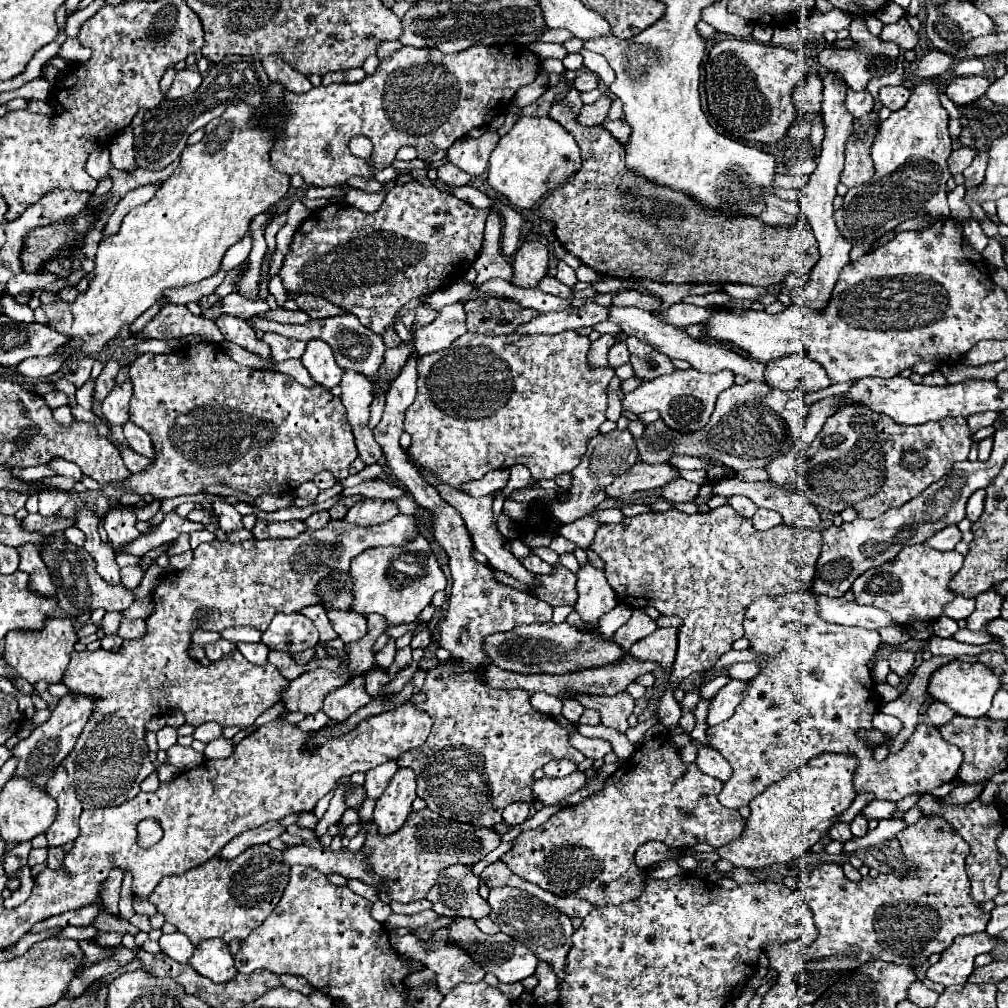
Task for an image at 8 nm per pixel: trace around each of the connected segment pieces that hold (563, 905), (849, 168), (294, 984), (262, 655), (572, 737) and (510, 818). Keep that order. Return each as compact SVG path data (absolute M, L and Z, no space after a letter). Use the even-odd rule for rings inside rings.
M550 896L548 900L552 906L560 908L560 912L564 912L566 916L588 916L590 910L594 908L590 902L586 900L580 900L580 898L558 898L558 896Z
M872 128L866 138L858 140L856 136L850 136L846 144L846 166L840 176L840 182L846 186L860 186L868 182L874 174L872 158L870 158L870 144L876 136L876 128Z
M282 974L280 976L280 982L286 986L286 988L290 988L290 990L298 990L298 992L302 992L302 994L310 994L314 988L304 980L304 978L300 978L300 976L290 976L290 974Z
M256 642L256 644L236 644L238 646L238 650L240 650L240 654L248 660L248 662L252 662L252 664L266 664L268 662L268 648L266 648L266 644L262 644L262 642Z
M556 716L554 720L558 720L558 724L562 724L562 728L566 728L570 744L574 748L578 748L586 758L590 758L590 760L602 760L608 752L612 752L612 744L608 740L602 740L602 738L586 738L582 734L578 734L574 730L574 724L570 720L566 720L564 716Z
M522 800L514 802L504 808L502 818L506 820L506 824L522 824L530 816L530 808L532 808L530 802L522 802Z

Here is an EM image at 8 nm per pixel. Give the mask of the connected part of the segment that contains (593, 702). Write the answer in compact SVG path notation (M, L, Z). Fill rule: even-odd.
M620 692L616 696L584 696L578 694L574 696L584 708L592 708L600 714L600 720L604 726L618 730L624 734L628 726L628 716L634 710L634 698L628 696L626 692Z

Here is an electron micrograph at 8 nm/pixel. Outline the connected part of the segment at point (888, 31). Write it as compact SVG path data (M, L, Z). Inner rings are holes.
M902 16L898 22L894 24L886 24L882 28L882 34L880 34L882 40L892 40L896 42L902 50L908 50L908 48L914 48L918 44L918 38L916 34L912 32L910 24L908 24L908 16Z

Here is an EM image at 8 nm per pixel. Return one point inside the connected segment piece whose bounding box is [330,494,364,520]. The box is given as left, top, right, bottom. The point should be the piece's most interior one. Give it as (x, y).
(337, 511)

